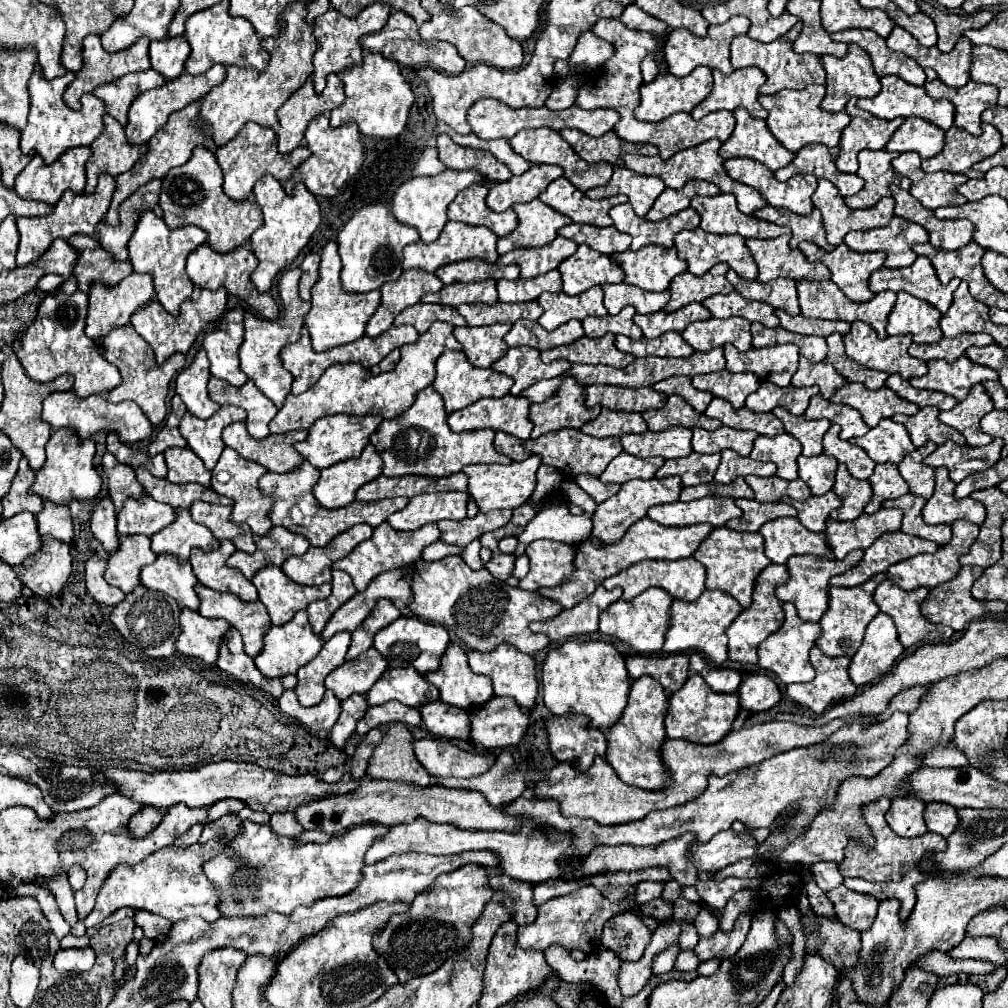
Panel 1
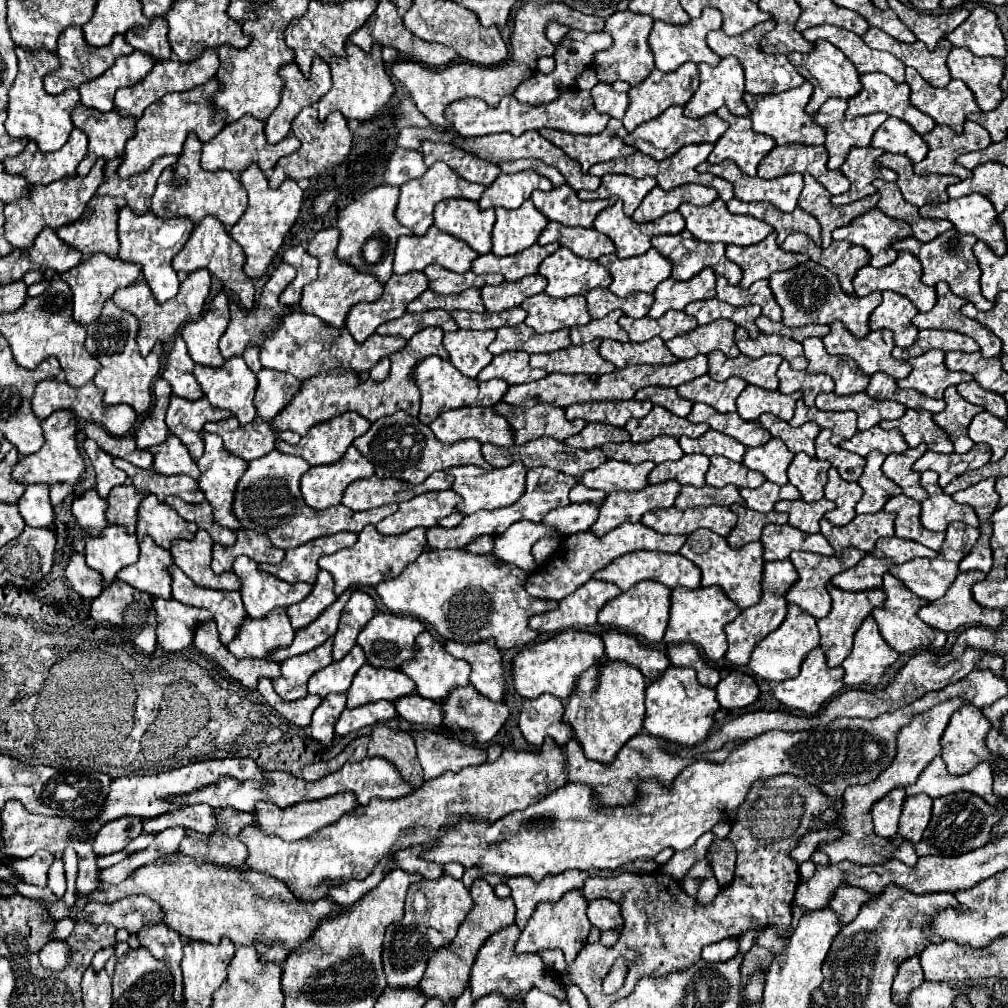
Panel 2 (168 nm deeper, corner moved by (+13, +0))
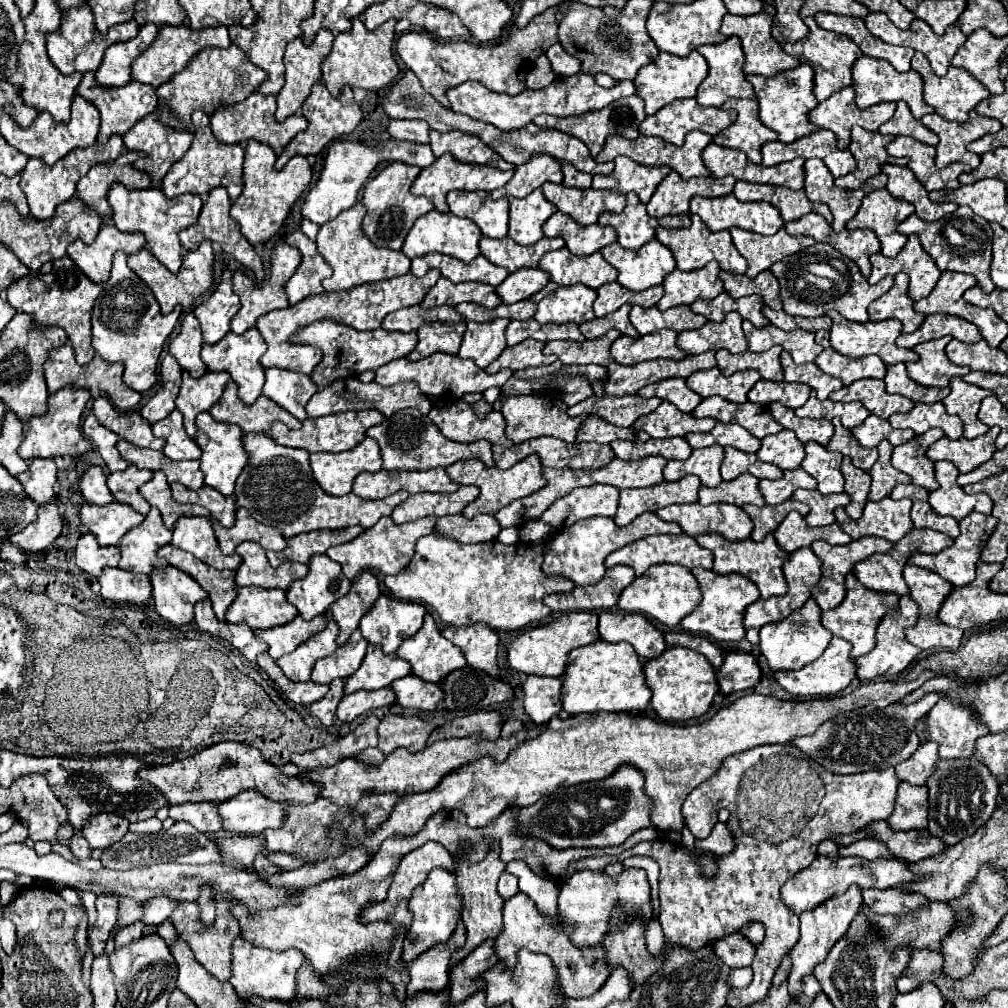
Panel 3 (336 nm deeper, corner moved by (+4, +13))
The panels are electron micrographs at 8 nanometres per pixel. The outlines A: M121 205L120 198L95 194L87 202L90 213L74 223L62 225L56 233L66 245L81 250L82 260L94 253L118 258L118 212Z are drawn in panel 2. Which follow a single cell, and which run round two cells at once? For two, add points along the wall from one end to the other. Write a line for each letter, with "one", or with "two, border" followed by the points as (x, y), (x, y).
A: one

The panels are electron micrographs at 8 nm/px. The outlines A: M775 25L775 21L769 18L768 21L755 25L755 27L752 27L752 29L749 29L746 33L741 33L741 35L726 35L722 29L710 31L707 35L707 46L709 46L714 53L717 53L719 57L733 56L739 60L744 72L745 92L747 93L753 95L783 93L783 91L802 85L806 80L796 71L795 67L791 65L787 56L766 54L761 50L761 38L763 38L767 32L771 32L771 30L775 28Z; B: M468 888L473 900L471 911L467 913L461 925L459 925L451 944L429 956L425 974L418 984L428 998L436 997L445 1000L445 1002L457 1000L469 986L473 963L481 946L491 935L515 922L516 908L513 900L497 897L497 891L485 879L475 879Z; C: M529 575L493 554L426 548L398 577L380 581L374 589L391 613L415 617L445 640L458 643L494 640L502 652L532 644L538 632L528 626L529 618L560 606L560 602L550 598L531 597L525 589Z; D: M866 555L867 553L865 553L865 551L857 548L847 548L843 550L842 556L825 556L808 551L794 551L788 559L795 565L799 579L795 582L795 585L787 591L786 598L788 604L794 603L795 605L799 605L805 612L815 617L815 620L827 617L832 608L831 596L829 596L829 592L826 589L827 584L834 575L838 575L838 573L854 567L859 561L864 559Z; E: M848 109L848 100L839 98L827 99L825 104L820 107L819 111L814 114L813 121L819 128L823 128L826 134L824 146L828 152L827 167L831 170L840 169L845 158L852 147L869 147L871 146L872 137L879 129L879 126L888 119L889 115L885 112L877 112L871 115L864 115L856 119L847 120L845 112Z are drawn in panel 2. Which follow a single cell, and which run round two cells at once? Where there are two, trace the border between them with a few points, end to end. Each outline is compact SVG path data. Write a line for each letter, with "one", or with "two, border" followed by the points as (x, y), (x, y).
A: one
B: one
C: one
D: one
E: one

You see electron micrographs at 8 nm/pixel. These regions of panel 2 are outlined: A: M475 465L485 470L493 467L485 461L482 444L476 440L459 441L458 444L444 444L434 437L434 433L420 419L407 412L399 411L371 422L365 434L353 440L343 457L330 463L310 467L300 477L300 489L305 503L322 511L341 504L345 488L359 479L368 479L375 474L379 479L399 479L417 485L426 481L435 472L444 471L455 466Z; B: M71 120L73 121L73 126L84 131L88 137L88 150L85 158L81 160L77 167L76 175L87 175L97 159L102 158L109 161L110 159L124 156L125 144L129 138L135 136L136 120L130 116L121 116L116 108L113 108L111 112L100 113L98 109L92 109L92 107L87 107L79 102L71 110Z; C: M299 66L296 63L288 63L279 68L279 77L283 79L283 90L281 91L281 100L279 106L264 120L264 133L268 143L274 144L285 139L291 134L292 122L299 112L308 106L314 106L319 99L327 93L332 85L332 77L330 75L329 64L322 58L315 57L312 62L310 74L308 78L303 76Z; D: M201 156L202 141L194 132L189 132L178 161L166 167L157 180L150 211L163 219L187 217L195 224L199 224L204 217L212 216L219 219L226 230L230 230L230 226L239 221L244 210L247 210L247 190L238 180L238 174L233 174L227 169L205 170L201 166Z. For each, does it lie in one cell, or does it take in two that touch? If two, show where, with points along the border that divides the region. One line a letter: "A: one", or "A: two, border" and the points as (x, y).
A: two, border (351, 446), (354, 446), (372, 465), (374, 473)
B: one
C: one
D: one

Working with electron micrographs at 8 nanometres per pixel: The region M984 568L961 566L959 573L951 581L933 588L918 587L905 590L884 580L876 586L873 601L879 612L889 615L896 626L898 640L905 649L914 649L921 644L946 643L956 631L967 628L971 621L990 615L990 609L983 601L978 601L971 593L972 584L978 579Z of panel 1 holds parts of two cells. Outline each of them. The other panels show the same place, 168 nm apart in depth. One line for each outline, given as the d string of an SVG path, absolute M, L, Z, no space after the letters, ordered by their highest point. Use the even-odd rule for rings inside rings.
M961 566L959 573L951 581L945 581L944 584L929 588L928 596L920 605L920 613L930 623L945 625L956 632L967 628L971 621L990 615L988 605L983 601L978 601L971 593L972 584L981 576L982 572L984 568Z
M884 580L876 586L873 601L878 605L879 612L889 615L896 626L898 640L905 649L914 649L921 644L946 643L955 632L954 629L945 625L930 623L920 613L920 605L928 596L929 588L918 587L917 589L905 590Z

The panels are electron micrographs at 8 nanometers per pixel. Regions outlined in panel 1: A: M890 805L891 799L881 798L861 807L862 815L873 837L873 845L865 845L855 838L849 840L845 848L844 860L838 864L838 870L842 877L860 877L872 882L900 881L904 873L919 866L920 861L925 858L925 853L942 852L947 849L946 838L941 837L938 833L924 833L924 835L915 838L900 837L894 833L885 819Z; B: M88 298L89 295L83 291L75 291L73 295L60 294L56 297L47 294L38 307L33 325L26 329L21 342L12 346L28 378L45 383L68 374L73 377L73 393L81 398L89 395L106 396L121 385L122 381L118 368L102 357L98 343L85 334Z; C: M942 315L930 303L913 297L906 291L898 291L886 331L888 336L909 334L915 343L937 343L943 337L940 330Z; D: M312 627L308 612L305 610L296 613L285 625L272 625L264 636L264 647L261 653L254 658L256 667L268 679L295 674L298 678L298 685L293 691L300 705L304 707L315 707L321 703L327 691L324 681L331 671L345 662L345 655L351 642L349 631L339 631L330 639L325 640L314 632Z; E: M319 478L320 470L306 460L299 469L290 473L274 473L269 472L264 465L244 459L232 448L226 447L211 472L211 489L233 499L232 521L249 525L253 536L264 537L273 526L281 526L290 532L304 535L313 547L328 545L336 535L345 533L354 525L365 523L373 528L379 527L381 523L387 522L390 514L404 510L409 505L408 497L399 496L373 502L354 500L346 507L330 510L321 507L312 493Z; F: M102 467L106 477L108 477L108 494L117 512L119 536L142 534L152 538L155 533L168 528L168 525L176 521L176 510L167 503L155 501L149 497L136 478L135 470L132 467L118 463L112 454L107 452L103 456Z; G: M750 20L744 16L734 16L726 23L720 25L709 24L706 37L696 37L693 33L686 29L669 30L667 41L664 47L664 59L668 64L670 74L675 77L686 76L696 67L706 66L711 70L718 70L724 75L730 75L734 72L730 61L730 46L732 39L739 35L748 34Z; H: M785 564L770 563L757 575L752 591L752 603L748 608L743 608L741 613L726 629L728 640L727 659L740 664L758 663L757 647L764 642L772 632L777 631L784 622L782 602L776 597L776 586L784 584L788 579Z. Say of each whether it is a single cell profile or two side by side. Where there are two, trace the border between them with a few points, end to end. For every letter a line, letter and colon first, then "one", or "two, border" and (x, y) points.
A: one
B: one
C: one
D: two, border (325, 640), (317, 654), (294, 673)
E: two, border (268, 472), (258, 483), (265, 493), (273, 497), (273, 503), (267, 513), (273, 525)
F: two, border (145, 493), (140, 500), (128, 499), (123, 504), (119, 513)
G: one
H: one

